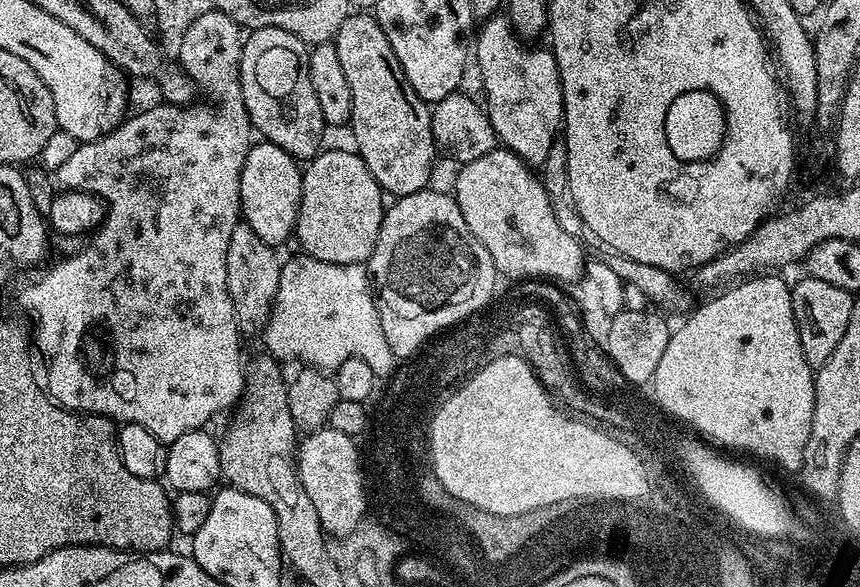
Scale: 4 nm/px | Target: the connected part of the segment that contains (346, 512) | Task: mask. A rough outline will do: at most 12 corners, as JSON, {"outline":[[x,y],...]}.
{"outline":[[329,426],[299,441],[296,469],[329,537],[365,523],[356,461]]}

